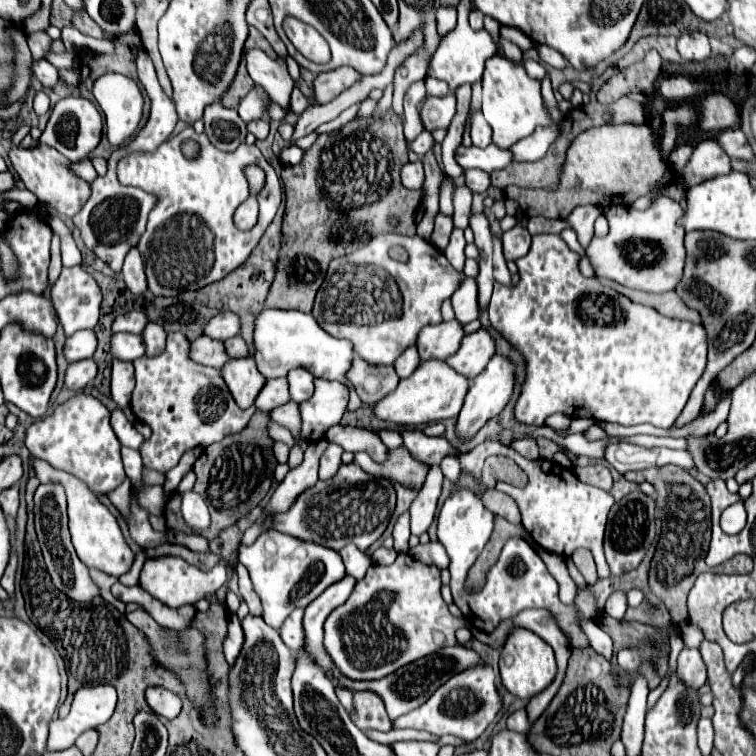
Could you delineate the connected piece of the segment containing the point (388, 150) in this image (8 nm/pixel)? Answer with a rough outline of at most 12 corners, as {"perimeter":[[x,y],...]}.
{"perimeter":[[401,119],[323,133],[285,165],[265,301],[311,313],[349,243],[415,235]]}

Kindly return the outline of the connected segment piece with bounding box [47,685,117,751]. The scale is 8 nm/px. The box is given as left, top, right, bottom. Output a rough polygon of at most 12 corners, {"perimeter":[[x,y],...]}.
{"perimeter":[[111,685],[77,689],[65,719],[49,725],[49,751],[103,725],[115,711]]}

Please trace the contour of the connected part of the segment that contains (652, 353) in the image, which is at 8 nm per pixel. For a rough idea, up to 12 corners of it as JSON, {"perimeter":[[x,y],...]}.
{"perimeter":[[535,235],[491,325],[527,359],[517,419],[669,429],[701,325],[583,277]]}

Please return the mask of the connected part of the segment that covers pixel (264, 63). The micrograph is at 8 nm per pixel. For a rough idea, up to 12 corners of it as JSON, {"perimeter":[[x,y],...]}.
{"perimeter":[[245,53],[251,79],[289,115],[293,79],[285,59]]}

